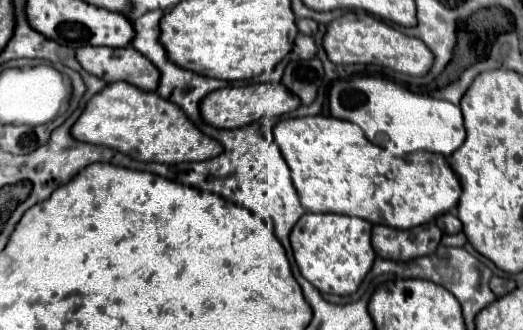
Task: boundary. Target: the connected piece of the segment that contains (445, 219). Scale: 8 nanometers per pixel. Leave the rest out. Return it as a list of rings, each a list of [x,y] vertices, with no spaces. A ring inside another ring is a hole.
[[[446,214],[446,216],[438,216],[436,220],[436,226],[440,226],[440,230],[444,234],[458,234],[462,230],[462,224],[460,220],[454,216],[454,214]]]

